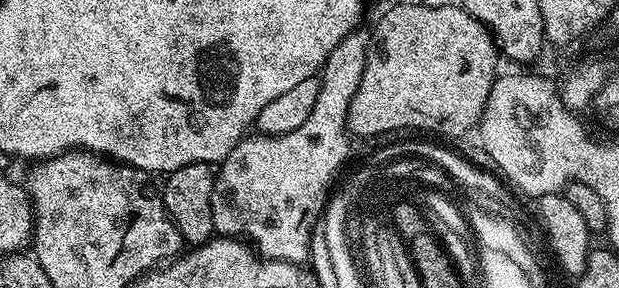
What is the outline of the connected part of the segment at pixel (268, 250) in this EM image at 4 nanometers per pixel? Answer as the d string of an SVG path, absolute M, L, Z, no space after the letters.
M359 28L352 31L348 44L331 52L320 71L316 108L308 116L308 120L300 124L300 128L283 134L255 133L230 148L228 156L217 167L214 176L212 224L215 235L249 240L253 249L263 259L271 262L306 264L310 258L310 237L316 234L316 227L328 202L326 193L330 190L330 181L337 176L338 169L345 164L346 157L350 154L350 105L352 96L356 96L356 88L360 88L371 45L371 31Z

